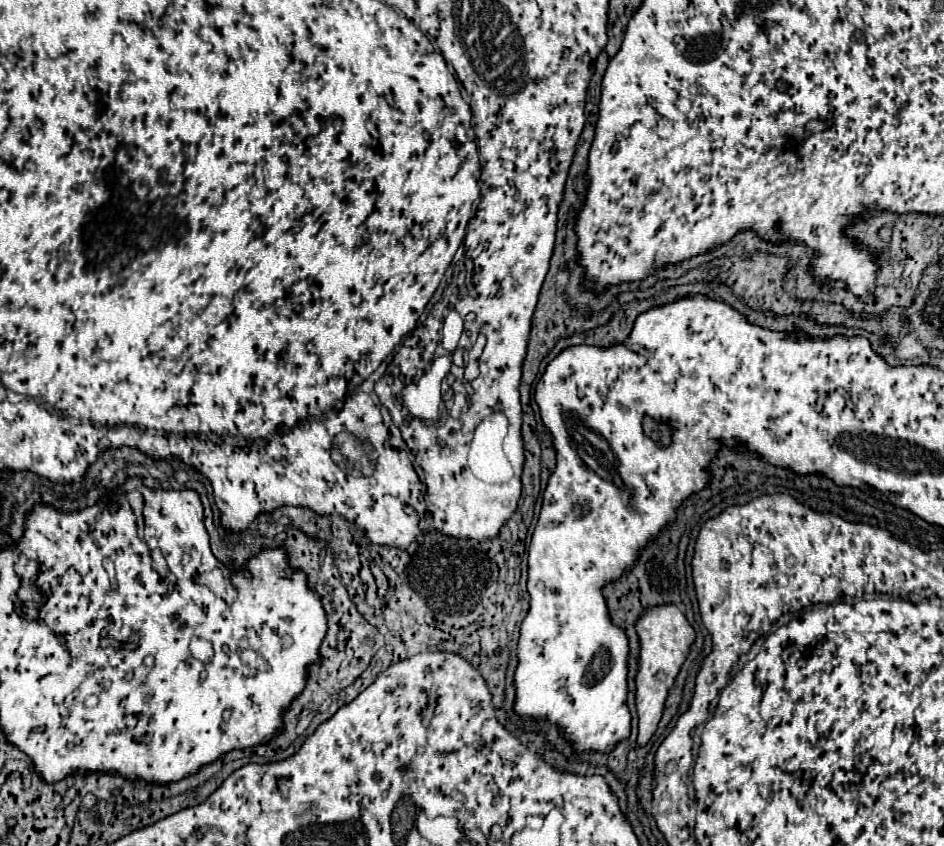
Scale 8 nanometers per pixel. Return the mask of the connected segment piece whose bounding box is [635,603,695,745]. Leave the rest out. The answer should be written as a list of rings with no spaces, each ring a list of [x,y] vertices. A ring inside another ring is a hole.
[[[663,605],[663,607],[647,607],[643,615],[639,617],[639,623],[635,623],[635,631],[639,635],[639,665],[637,665],[637,675],[635,675],[635,699],[637,699],[637,715],[639,715],[639,737],[637,745],[645,745],[651,735],[657,729],[657,723],[663,713],[663,703],[667,699],[667,691],[673,685],[679,667],[683,665],[691,643],[695,641],[695,631],[687,623],[685,615],[673,605]]]

